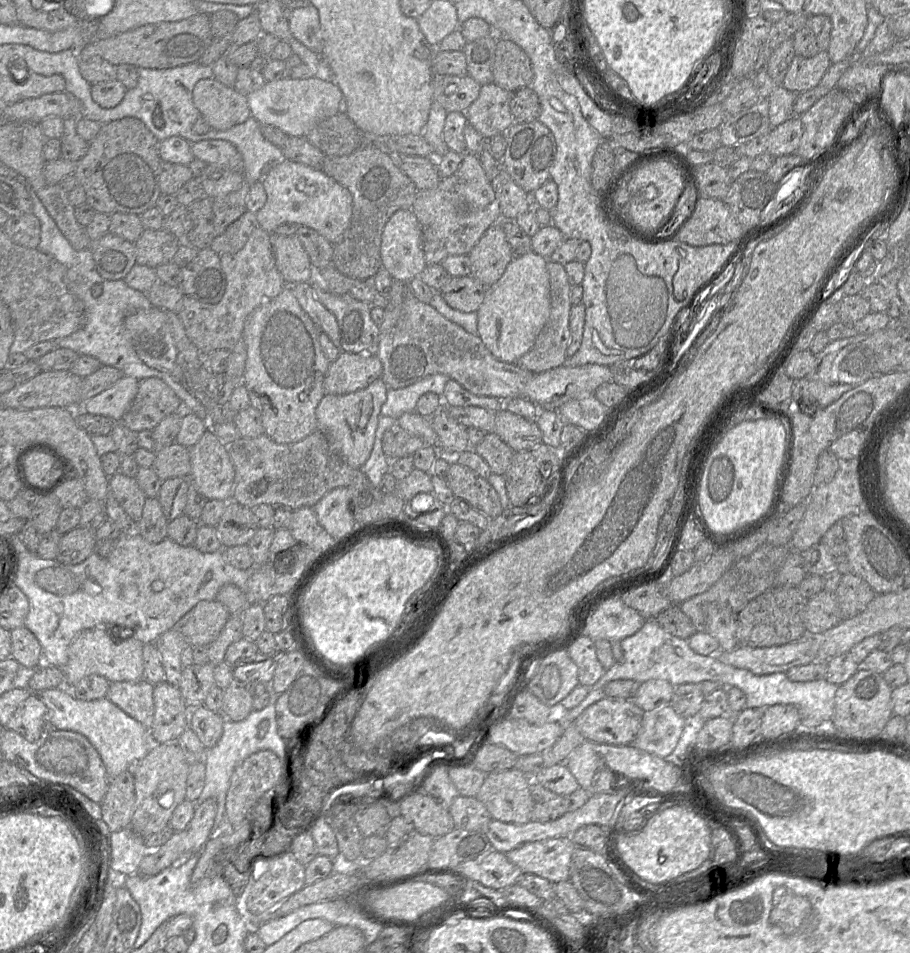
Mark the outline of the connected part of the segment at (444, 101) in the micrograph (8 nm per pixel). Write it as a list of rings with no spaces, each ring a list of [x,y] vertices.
[[[434,74],[433,102],[438,102],[447,113],[465,113],[479,95],[481,85],[469,75],[440,75]]]

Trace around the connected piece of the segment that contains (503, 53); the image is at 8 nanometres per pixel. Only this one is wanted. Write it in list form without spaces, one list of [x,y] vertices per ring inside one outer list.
[[[499,38],[492,66],[493,83],[509,92],[530,87],[533,70],[523,49],[507,38]]]

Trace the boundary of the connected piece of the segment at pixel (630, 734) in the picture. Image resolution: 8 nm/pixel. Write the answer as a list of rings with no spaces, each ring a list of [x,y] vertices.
[[[603,697],[586,708],[575,720],[584,741],[628,745],[635,739],[644,711],[632,700]]]

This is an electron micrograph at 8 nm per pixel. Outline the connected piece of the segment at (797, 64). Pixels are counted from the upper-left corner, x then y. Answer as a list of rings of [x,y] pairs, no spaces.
[[[819,51],[809,58],[795,55],[781,85],[795,93],[813,89],[820,83],[830,65],[827,51]]]

